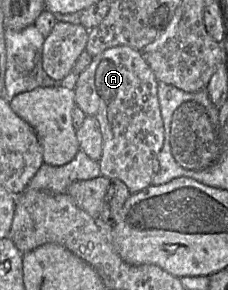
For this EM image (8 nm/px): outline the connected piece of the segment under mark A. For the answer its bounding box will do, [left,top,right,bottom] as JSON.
[70,46,164,193]

